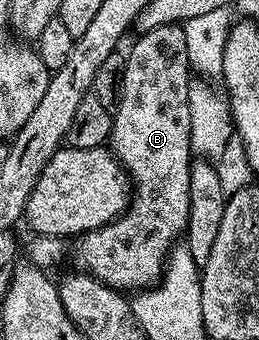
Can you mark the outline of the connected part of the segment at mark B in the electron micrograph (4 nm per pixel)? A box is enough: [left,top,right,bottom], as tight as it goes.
[71,24,191,292]

